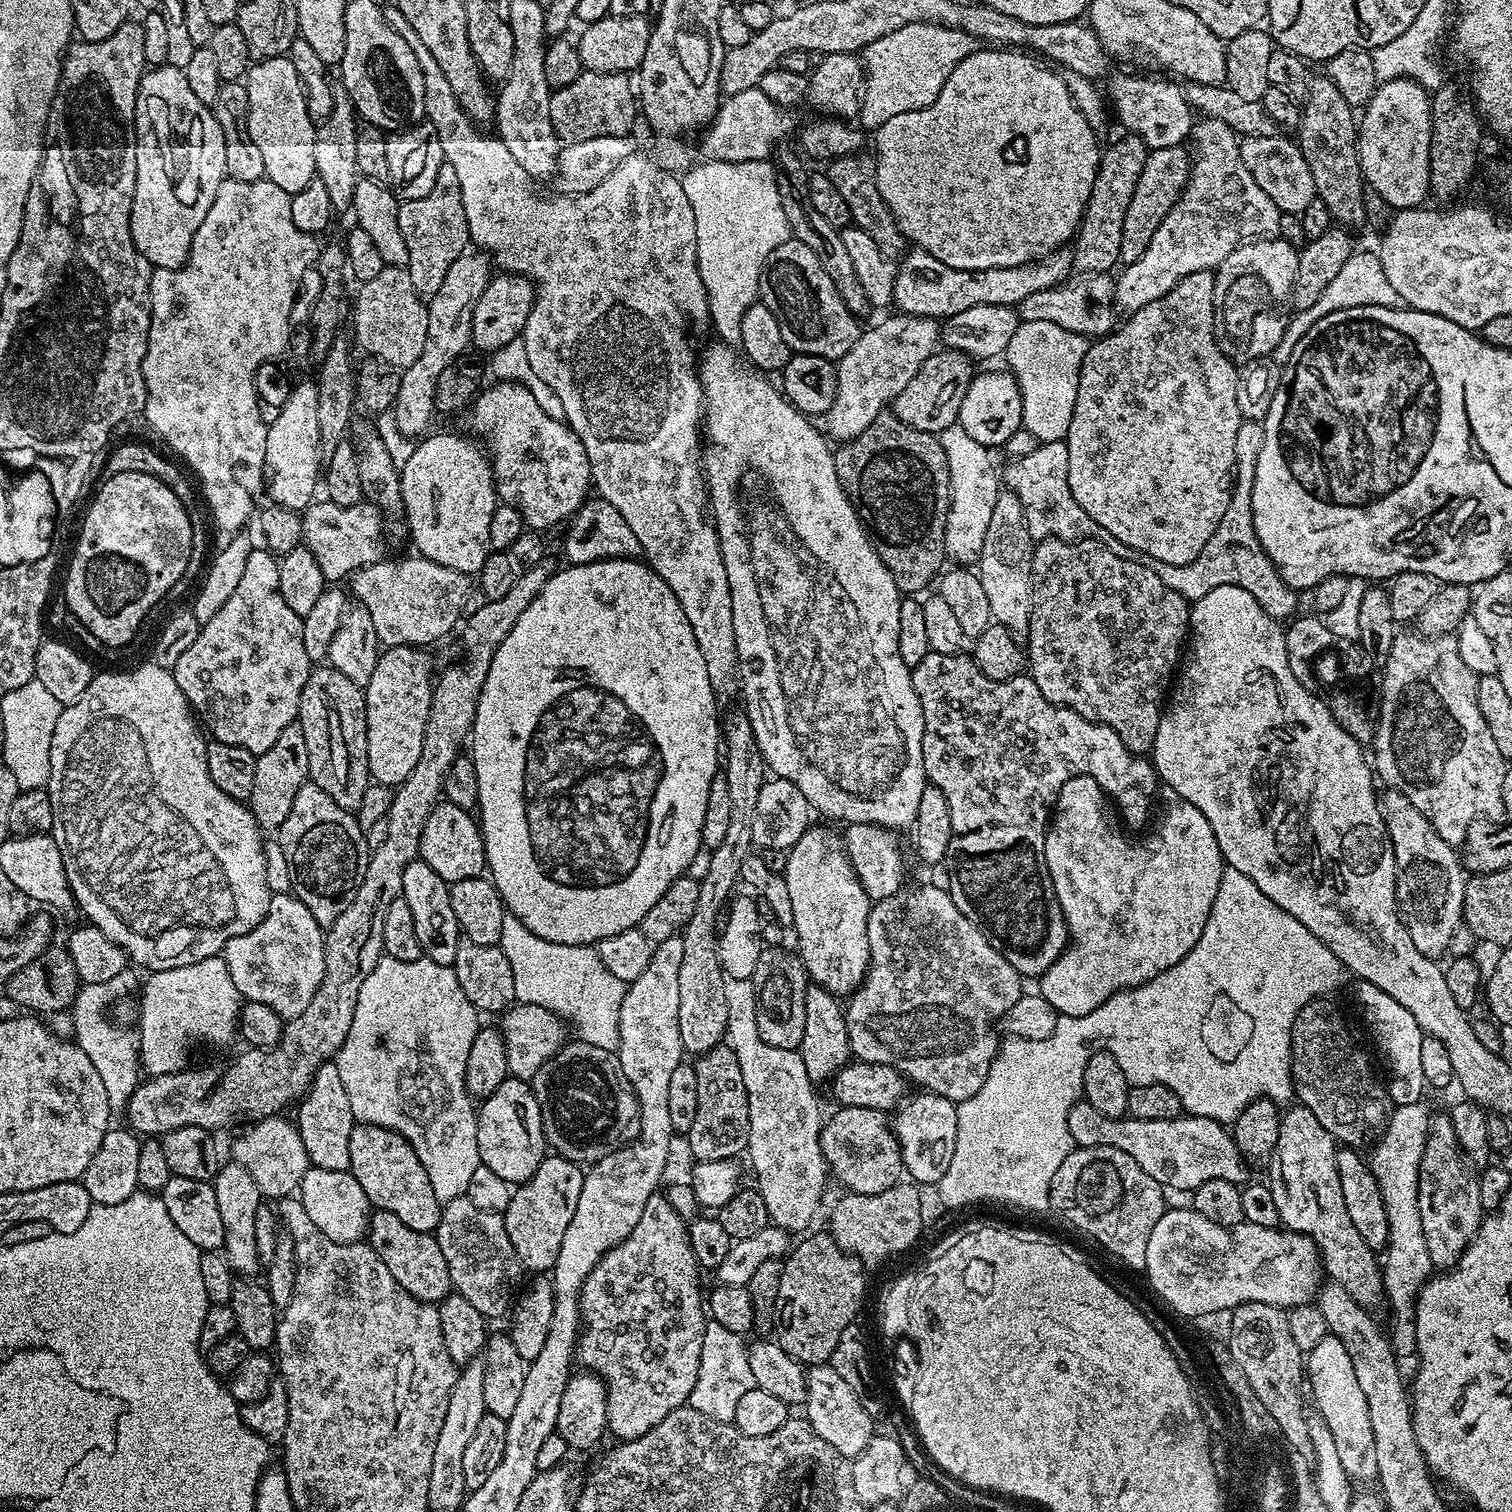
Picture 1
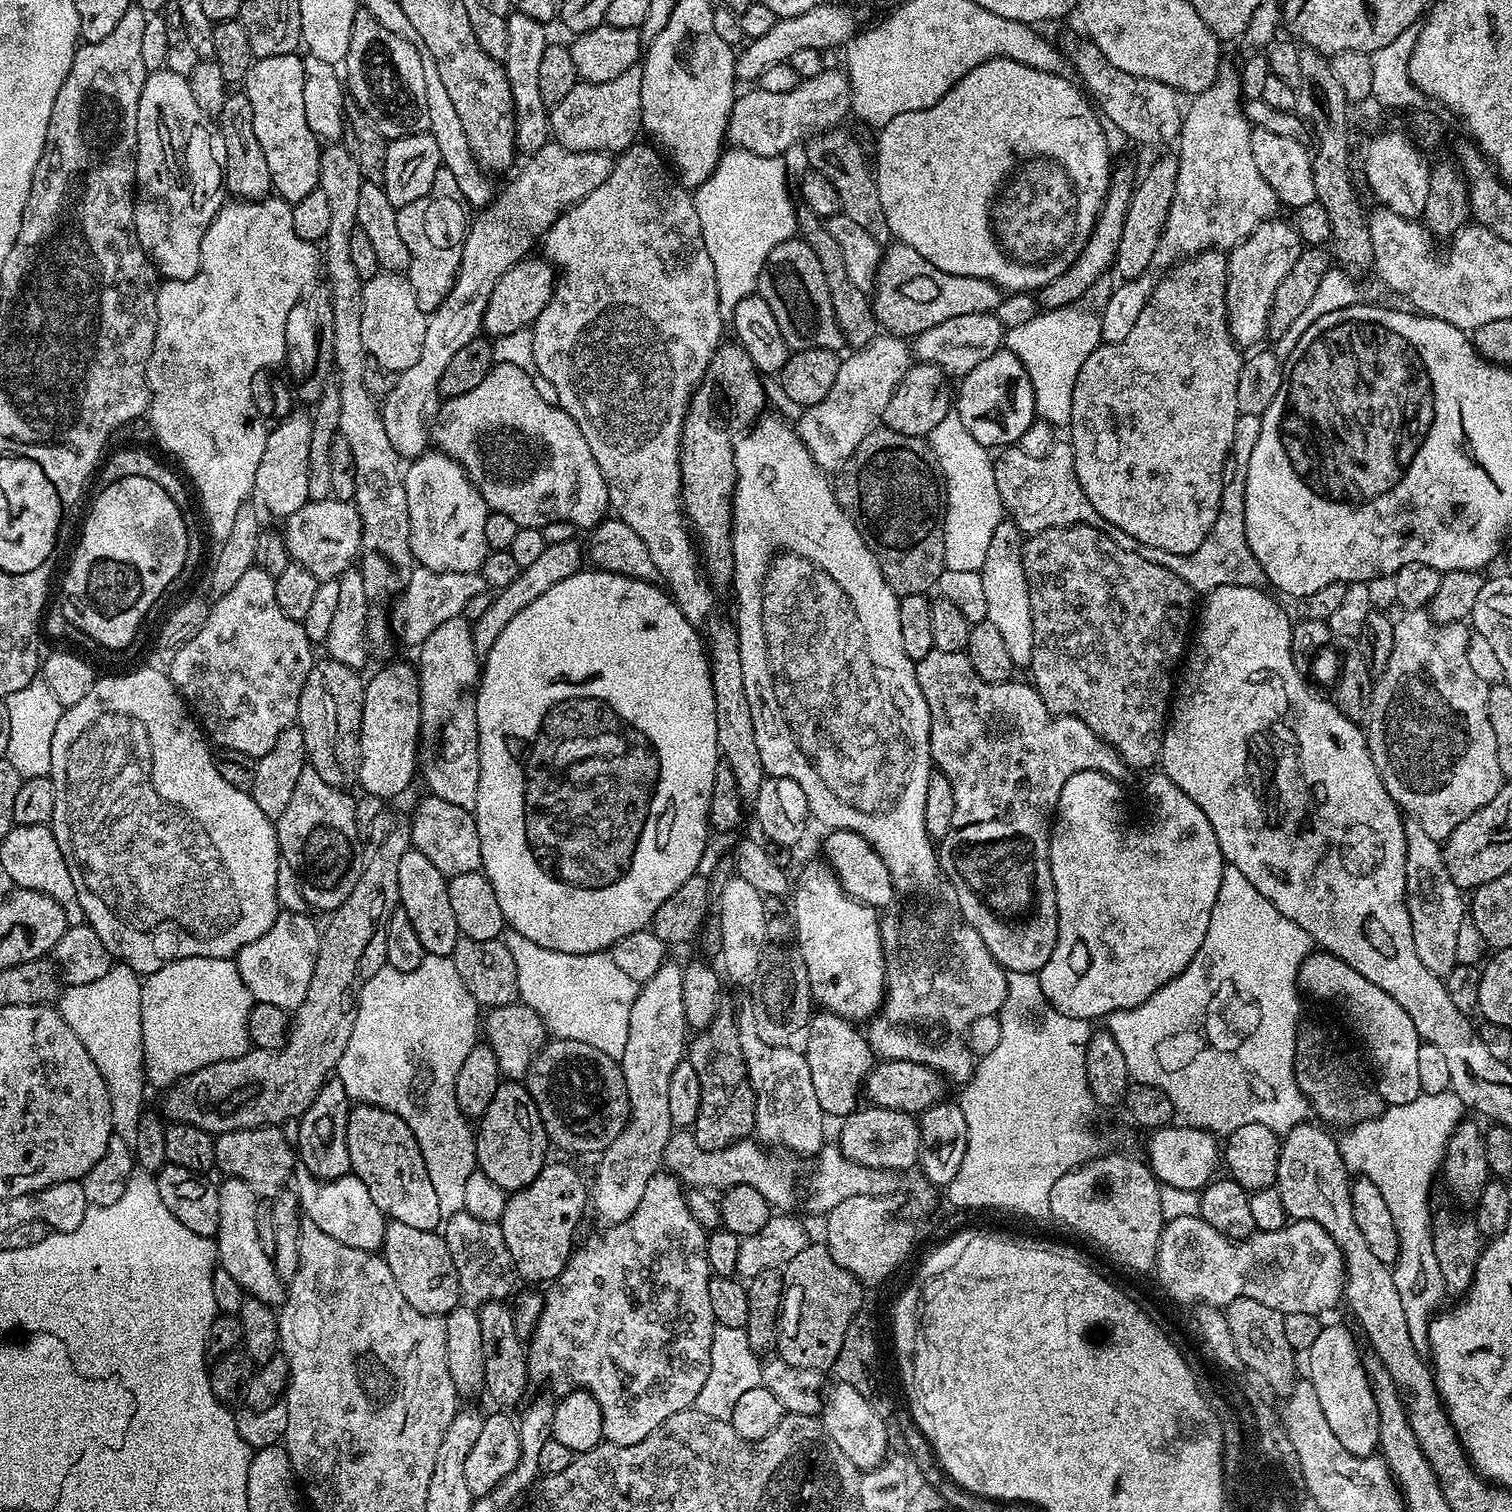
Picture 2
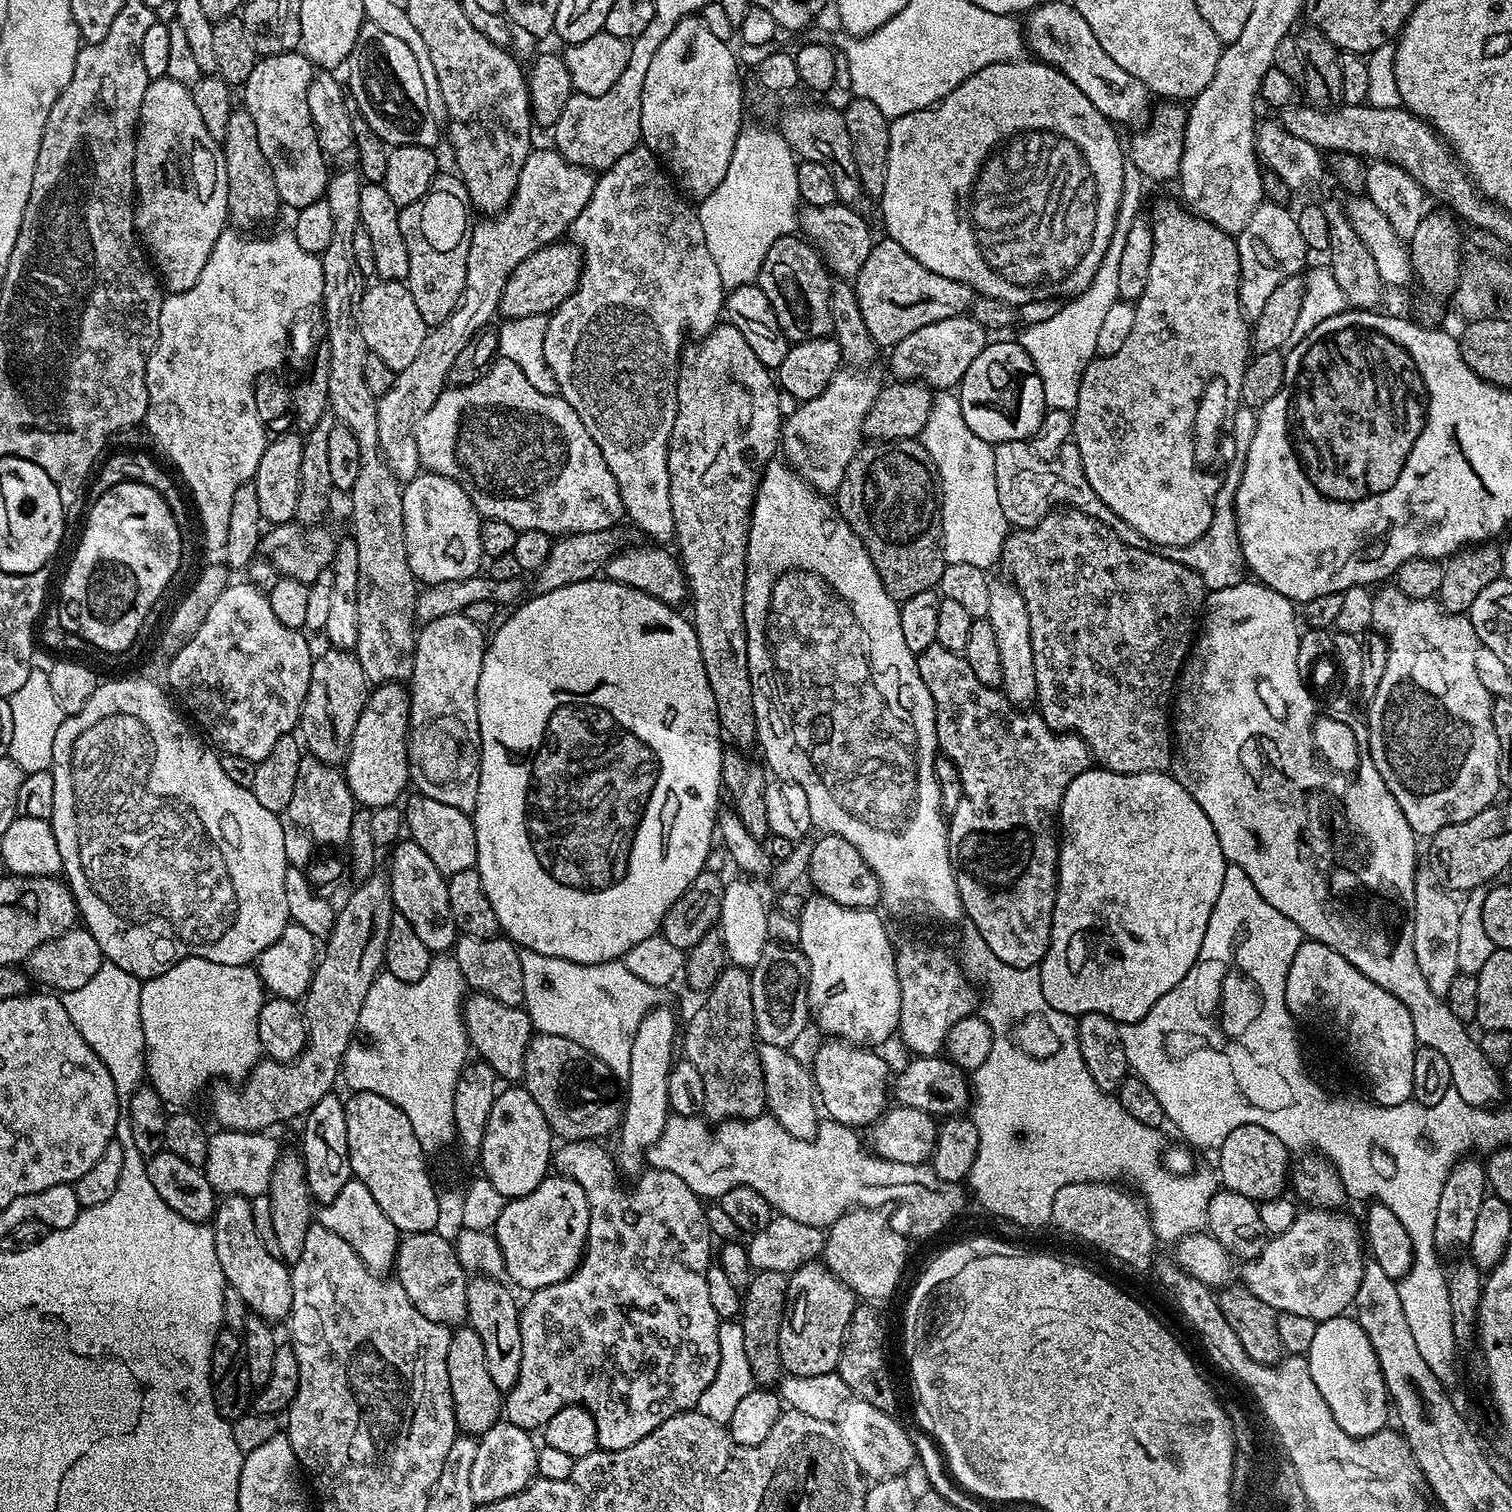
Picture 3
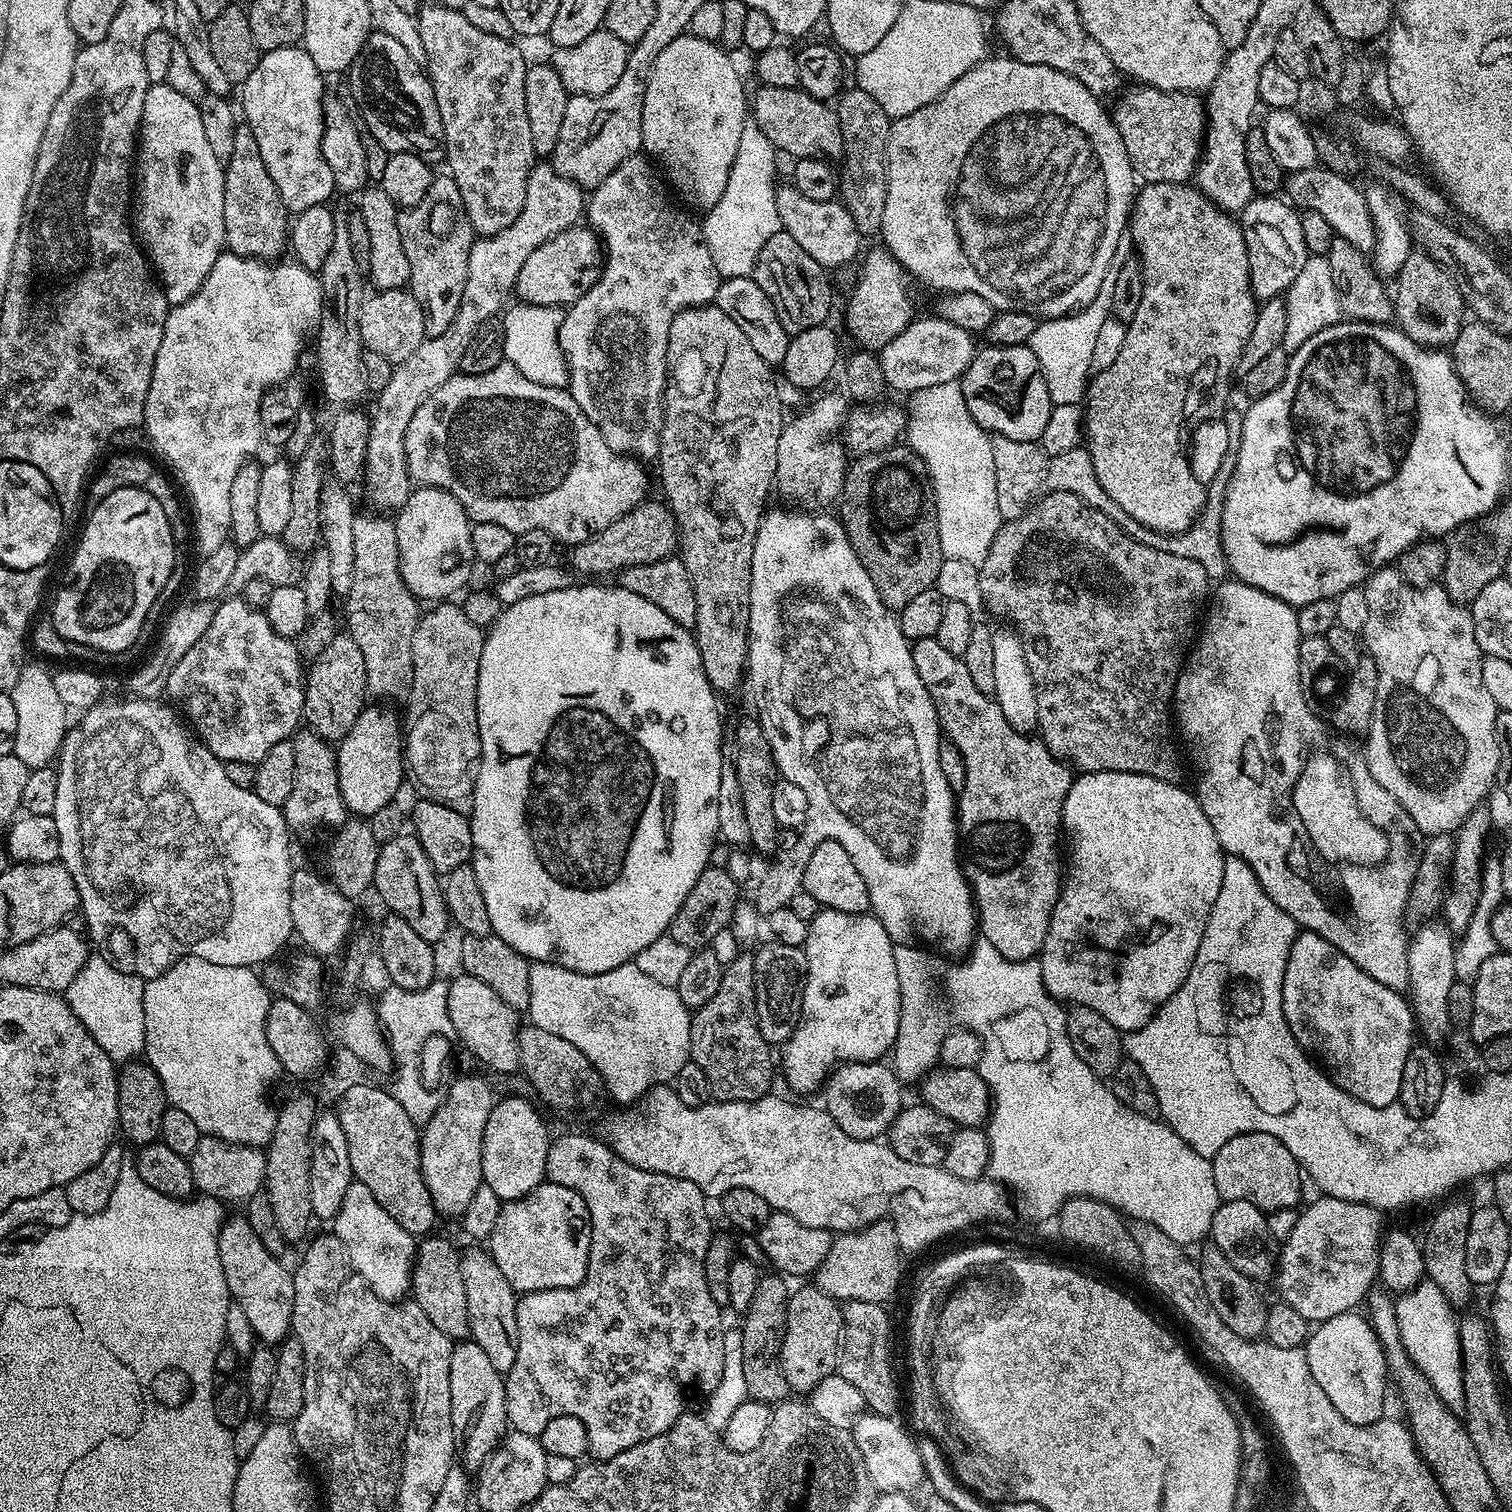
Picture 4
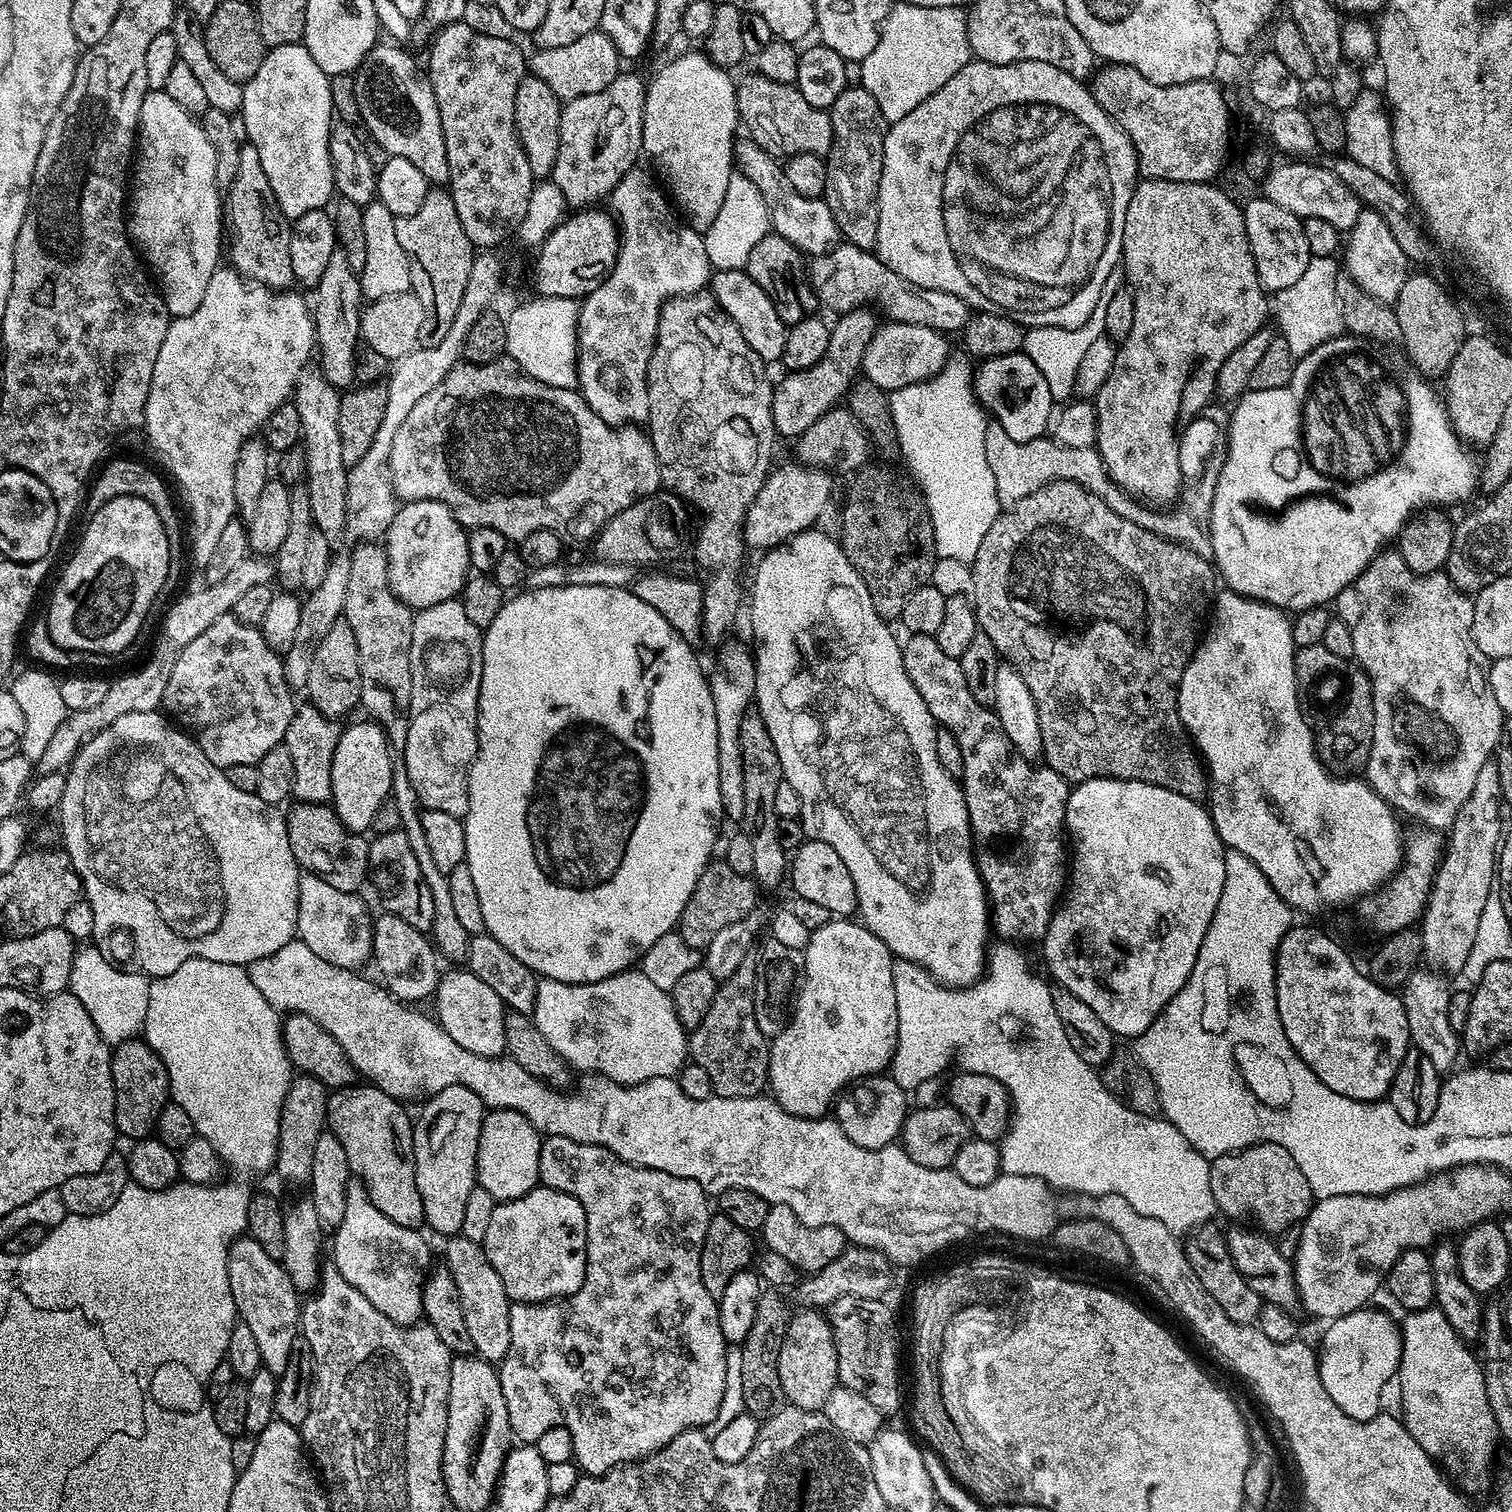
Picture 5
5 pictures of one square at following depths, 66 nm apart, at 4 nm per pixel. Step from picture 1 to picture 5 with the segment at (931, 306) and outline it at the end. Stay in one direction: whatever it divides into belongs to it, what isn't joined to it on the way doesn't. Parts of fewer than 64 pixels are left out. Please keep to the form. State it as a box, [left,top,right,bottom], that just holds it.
[772,307,878,438]

